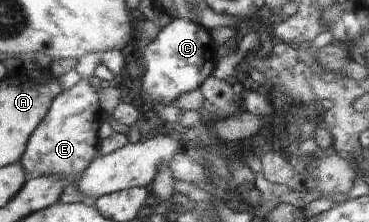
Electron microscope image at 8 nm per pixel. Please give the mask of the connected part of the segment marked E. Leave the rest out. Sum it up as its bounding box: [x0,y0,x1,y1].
[19,79,102,182]

